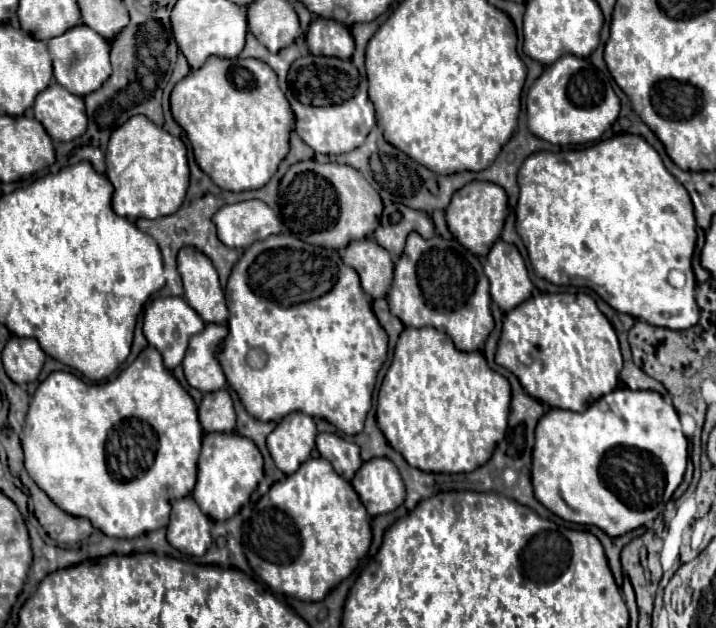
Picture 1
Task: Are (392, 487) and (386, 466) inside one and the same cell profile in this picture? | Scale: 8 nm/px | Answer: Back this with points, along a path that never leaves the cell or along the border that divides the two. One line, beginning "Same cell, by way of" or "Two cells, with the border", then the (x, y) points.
Same cell, by way of (391, 480)

